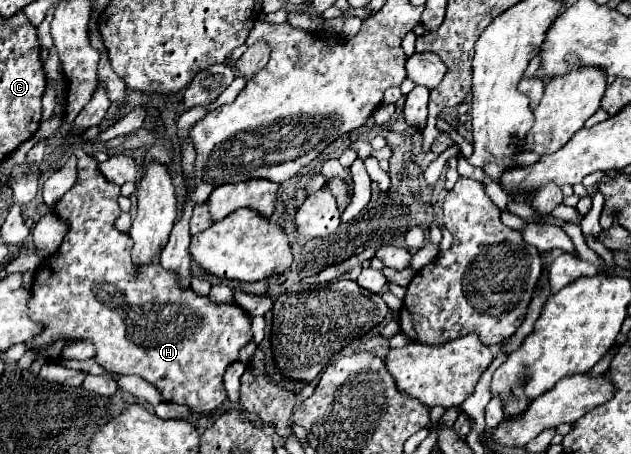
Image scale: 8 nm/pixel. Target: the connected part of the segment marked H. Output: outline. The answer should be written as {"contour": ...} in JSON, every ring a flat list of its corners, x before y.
{"contour":[[75,148,79,160,79,178,75,186,65,192,57,202,57,216,69,222,69,232,61,248,45,258,35,270,33,296,29,300,29,316,35,322,43,322,45,330,27,342,27,346,39,348,55,342,57,338,89,340,95,344,95,360,107,370,117,374,137,374,161,392,163,402,175,402,189,408,193,414,209,414,227,398,223,386,225,368,239,360,239,350,253,340,251,320,241,306,235,304,211,304,207,296,195,294,191,288,179,284,175,272,165,270,161,264,137,268,131,262,131,236,115,230,113,222,121,214,117,204,119,186,109,184,97,170,97,162]]}

